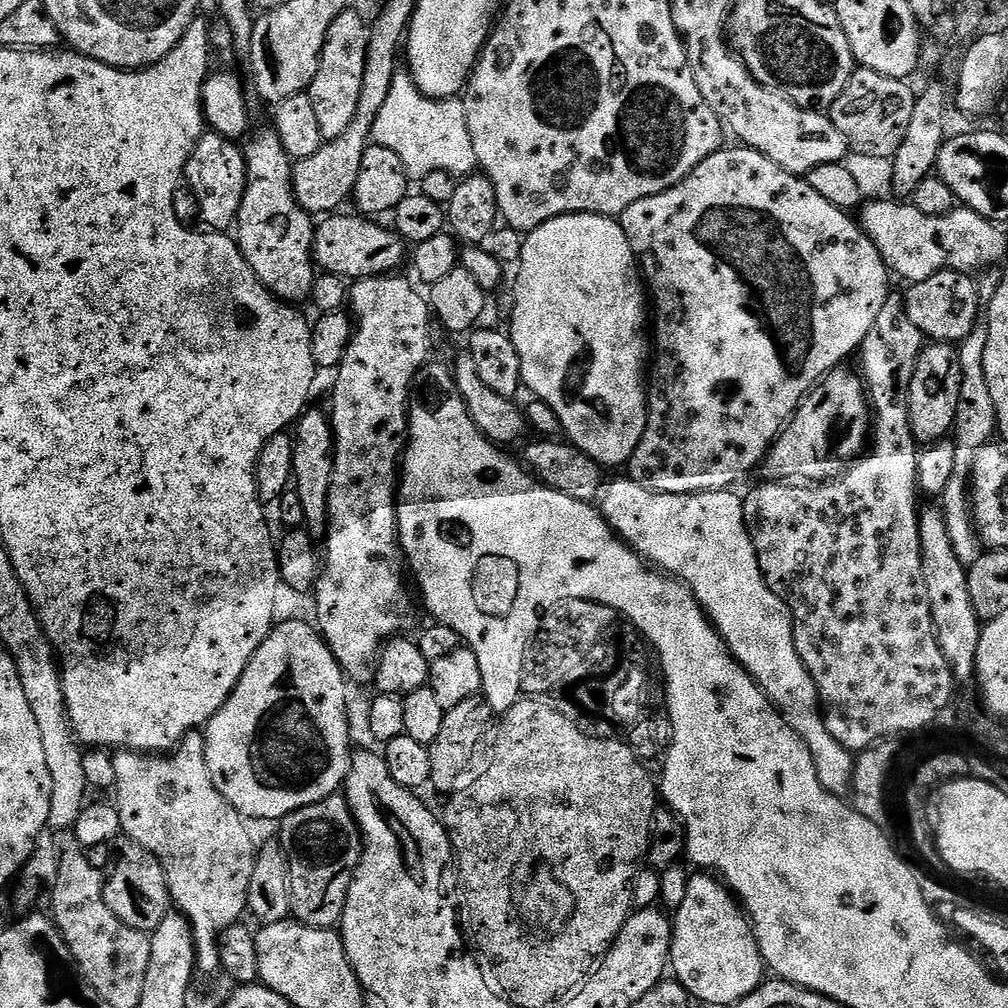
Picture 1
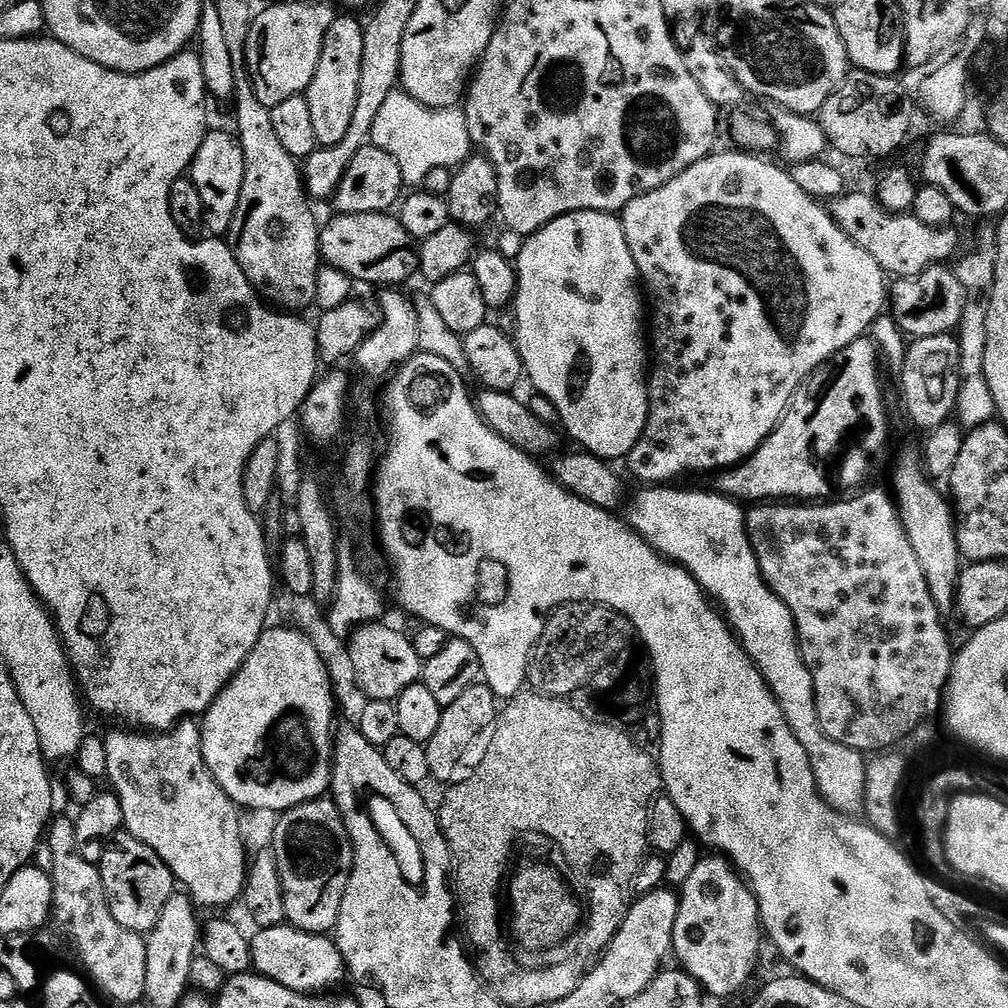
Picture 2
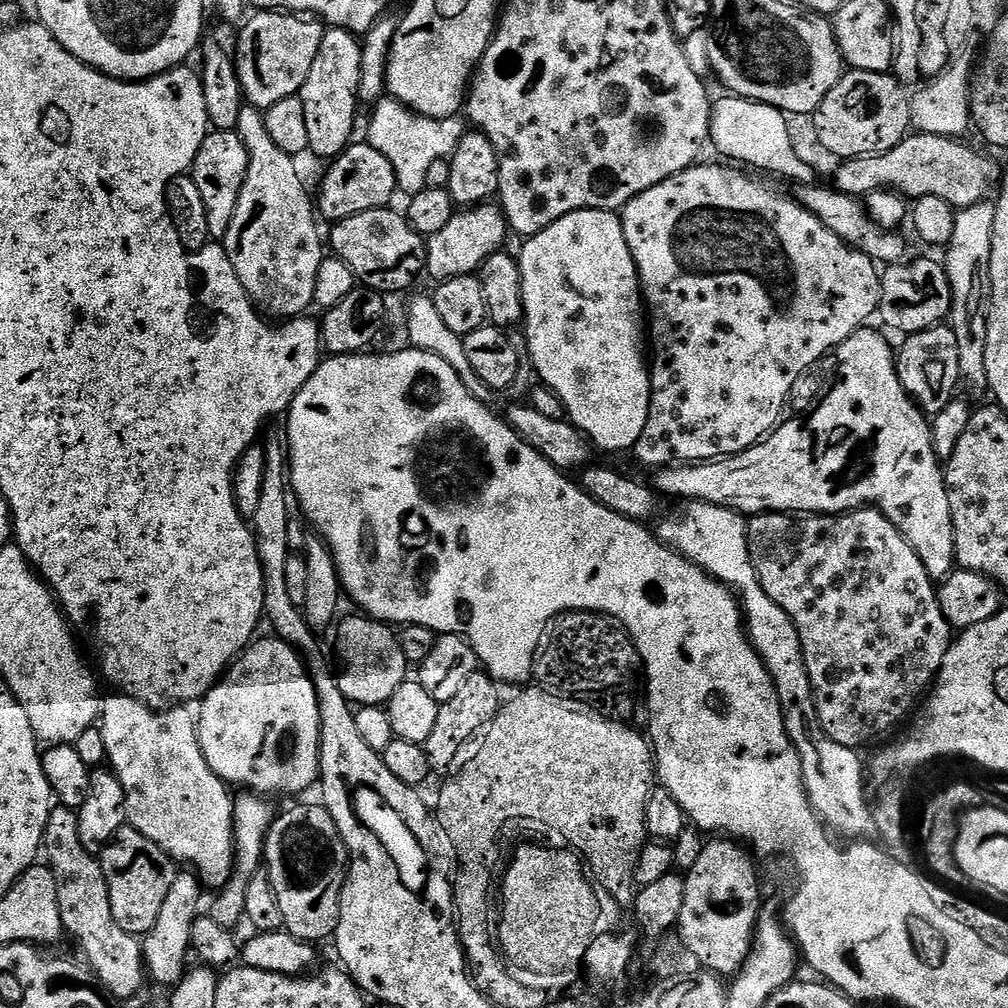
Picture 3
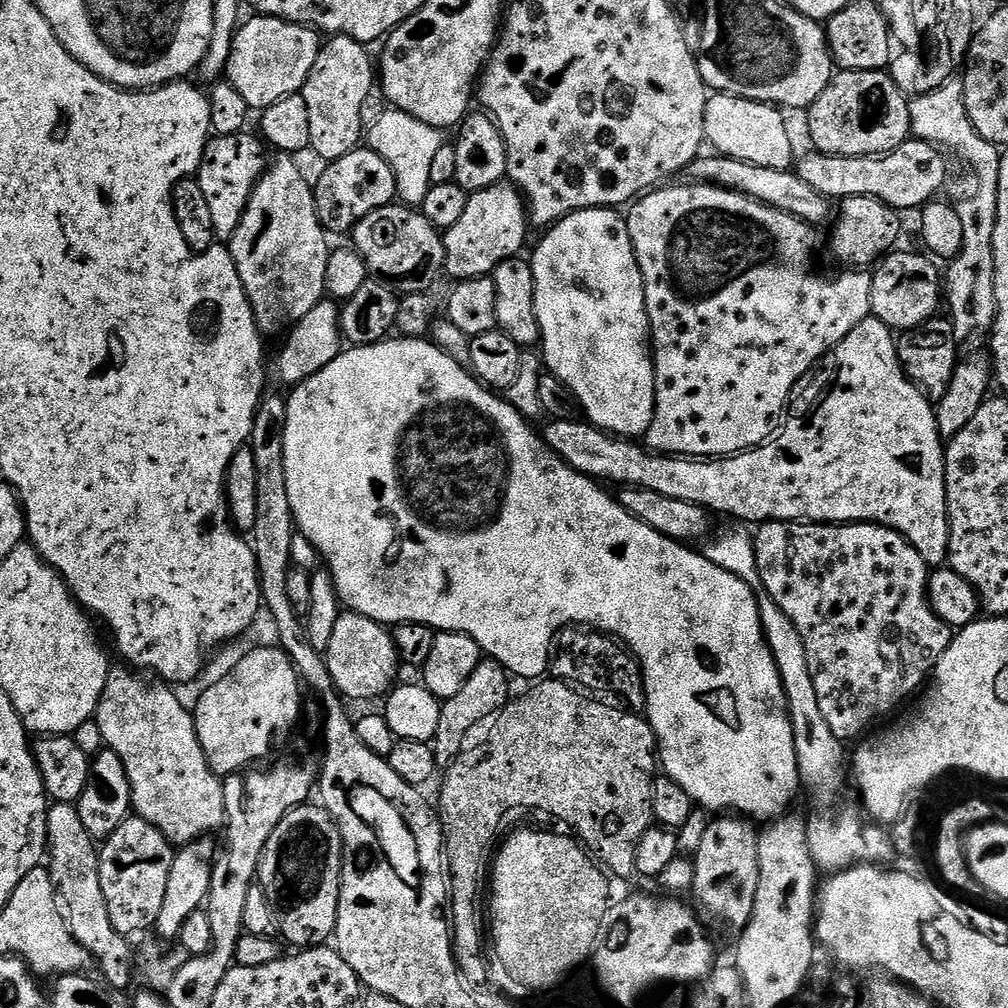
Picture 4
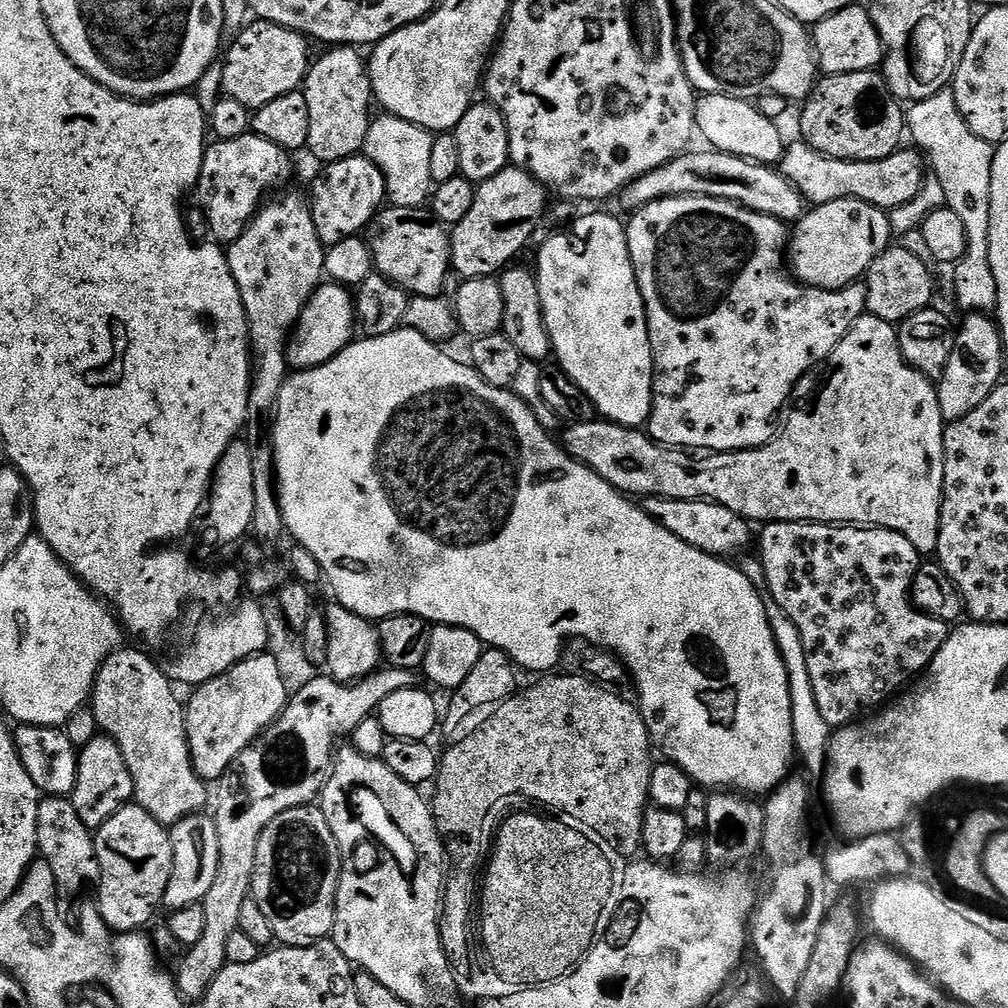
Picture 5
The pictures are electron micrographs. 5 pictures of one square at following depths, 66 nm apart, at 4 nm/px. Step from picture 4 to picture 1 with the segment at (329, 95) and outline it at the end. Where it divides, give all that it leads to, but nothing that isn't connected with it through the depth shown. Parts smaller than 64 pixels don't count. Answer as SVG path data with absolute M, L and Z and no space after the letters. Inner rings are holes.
M349 10L338 14L330 22L326 42L318 62L318 74L308 87L307 96L314 105L314 115L318 117L318 130L322 130L324 141L338 138L338 134L350 126L355 112L358 111L358 97L362 94L362 74L366 74L366 50L370 46L368 30L370 24L360 12Z

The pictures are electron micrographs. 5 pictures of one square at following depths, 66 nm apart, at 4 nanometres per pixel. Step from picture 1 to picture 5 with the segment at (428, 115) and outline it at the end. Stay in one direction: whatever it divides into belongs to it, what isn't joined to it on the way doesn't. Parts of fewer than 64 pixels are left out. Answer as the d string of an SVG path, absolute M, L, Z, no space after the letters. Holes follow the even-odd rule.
M380 114L377 120L375 117L369 123L362 152L370 162L374 162L374 166L378 166L378 170L382 170L387 199L395 207L424 208L429 203L434 187L430 178L430 146L433 139L433 133L397 116Z

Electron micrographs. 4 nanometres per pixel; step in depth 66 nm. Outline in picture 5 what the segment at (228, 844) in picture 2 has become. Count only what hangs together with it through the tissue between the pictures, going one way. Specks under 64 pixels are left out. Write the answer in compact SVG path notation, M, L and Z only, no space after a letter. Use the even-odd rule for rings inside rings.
M127 646L117 648L104 659L94 686L90 689L90 707L96 719L96 727L122 750L132 778L132 795L135 803L165 826L197 815L203 809L200 807L208 800L209 788L206 781L196 773L184 717L186 708L182 700L176 697L175 690L177 691L173 681L169 680L163 667L159 668L146 653Z

